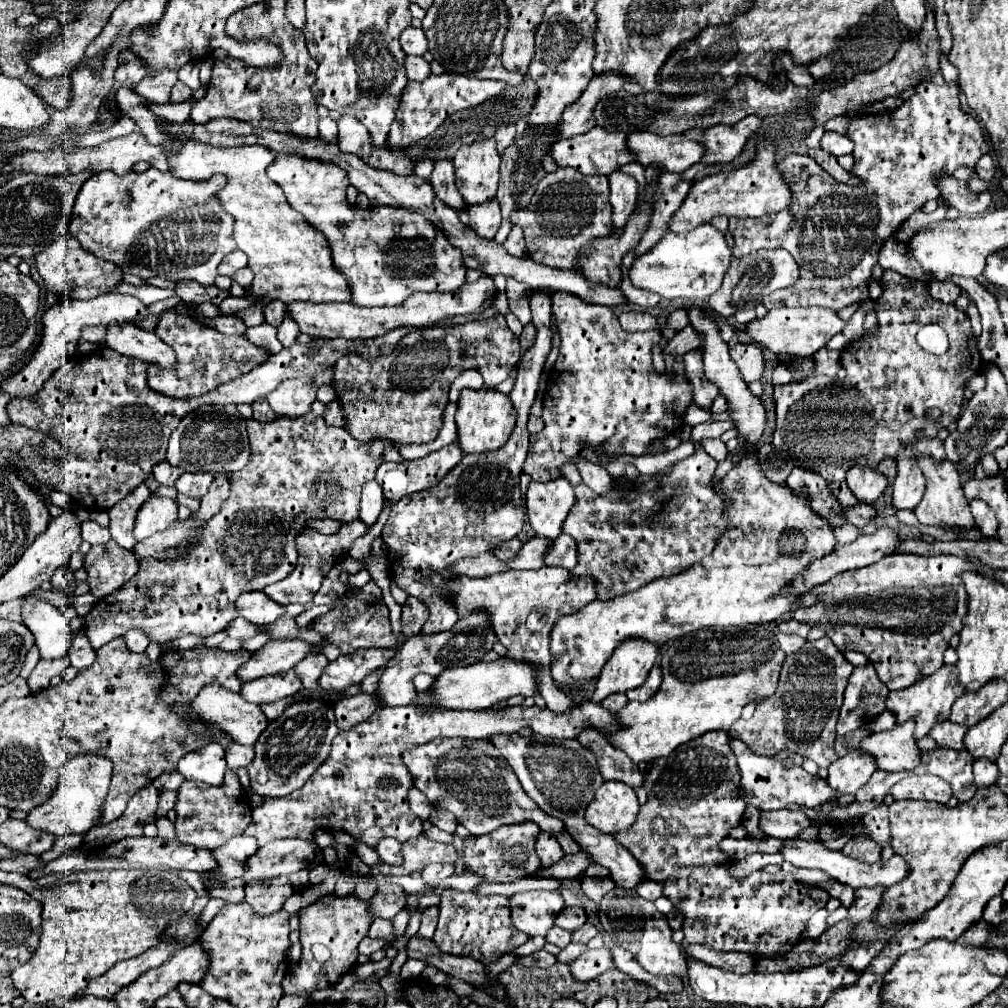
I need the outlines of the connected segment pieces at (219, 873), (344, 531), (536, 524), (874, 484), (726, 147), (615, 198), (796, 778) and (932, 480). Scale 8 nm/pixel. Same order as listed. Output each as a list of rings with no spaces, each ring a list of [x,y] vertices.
[[[234,836],[228,844],[220,846],[218,850],[214,850],[214,858],[218,860],[218,868],[210,874],[214,876],[204,876],[202,874],[202,880],[214,880],[214,882],[230,882],[234,878],[242,878],[242,874],[238,874],[238,862],[244,862],[250,854],[254,854],[256,850],[256,842],[254,838],[248,838],[248,836]]]
[[[354,520],[348,524],[342,524],[340,530],[336,534],[320,534],[314,528],[304,528],[298,536],[296,536],[296,548],[298,548],[298,564],[294,568],[294,572],[284,578],[282,582],[270,584],[264,588],[264,592],[278,604],[308,604],[312,602],[314,594],[318,592],[324,576],[330,572],[332,566],[336,566],[342,558],[348,556],[348,550],[352,546],[352,542],[360,536],[364,536],[368,532],[368,526],[362,520]]]
[[[566,478],[550,482],[530,482],[526,492],[526,510],[530,526],[536,534],[558,538],[562,522],[574,506],[574,488]]]
[[[852,466],[846,474],[846,482],[852,494],[868,504],[874,504],[888,488],[888,478],[870,466]]]
[[[746,116],[744,120],[740,120],[732,126],[716,124],[706,130],[700,130],[700,128],[688,130],[686,132],[688,138],[694,138],[694,140],[706,144],[706,156],[702,158],[702,162],[698,162],[690,170],[686,170],[682,176],[686,180],[694,180],[694,176],[702,170],[702,166],[716,164],[716,162],[732,162],[736,156],[742,154],[748,138],[758,134],[760,126],[762,126],[762,118]]]
[[[614,170],[610,176],[610,204],[612,204],[612,218],[614,228],[622,228],[632,214],[638,198],[638,182],[634,176]]]
[[[731,738],[730,747],[736,754],[738,768],[742,772],[742,782],[737,788],[737,793],[746,804],[756,806],[758,810],[780,810],[790,804],[816,808],[816,806],[822,806],[828,802],[828,800],[818,798],[816,776],[808,774],[804,768],[794,766],[792,770],[784,770],[780,762],[774,762],[772,758],[764,758],[764,756],[750,752],[748,746],[744,742],[740,742],[738,738]]]
[[[920,458],[920,468],[926,476],[926,492],[924,498],[914,509],[914,514],[918,518],[920,524],[924,526],[938,526],[938,528],[954,528],[956,532],[968,532],[968,530],[976,530],[978,526],[974,526],[974,518],[970,514],[970,506],[966,502],[966,496],[962,492],[962,482],[960,482],[960,472],[958,466],[952,462],[940,462],[936,464],[930,458]]]

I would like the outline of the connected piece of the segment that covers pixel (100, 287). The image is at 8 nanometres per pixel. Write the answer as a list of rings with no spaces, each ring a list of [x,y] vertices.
[[[66,232],[54,244],[46,246],[46,250],[42,250],[40,254],[36,254],[36,268],[44,278],[48,290],[56,292],[62,298],[70,296],[76,300],[88,300],[88,298],[112,292],[112,288],[122,282],[122,272],[118,270],[118,266],[82,250],[78,240],[70,232]]]

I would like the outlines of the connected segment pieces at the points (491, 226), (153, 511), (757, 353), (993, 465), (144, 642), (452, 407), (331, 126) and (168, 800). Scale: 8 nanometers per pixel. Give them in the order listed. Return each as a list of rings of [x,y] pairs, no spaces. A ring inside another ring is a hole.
[[[492,198],[488,202],[482,202],[478,206],[468,208],[470,216],[470,228],[480,236],[492,240],[500,228],[500,206],[498,200]]]
[[[152,494],[136,516],[136,540],[144,540],[154,532],[166,530],[170,524],[174,524],[178,518],[178,508],[172,498],[162,498]]]
[[[744,342],[744,344],[738,344],[736,348],[732,348],[730,356],[740,366],[738,370],[742,374],[742,380],[746,380],[746,382],[762,380],[764,364],[766,364],[762,346],[758,346],[756,342]]]
[[[986,454],[984,458],[980,458],[980,462],[974,468],[974,478],[988,478],[988,476],[996,476],[1000,472],[998,462],[992,454]]]
[[[130,630],[126,636],[124,636],[124,642],[126,642],[126,648],[130,652],[144,652],[146,646],[150,644],[150,640],[146,638],[146,634],[142,630]]]
[[[448,402],[446,410],[444,410],[444,418],[442,418],[442,420],[444,420],[444,426],[442,426],[438,438],[436,438],[434,442],[428,442],[428,444],[426,444],[426,448],[428,448],[430,452],[434,452],[434,450],[438,450],[438,448],[442,448],[442,446],[452,444],[452,442],[458,440],[458,436],[456,436],[454,414],[456,414],[456,404],[454,404],[454,402]]]
[[[324,116],[320,122],[322,122],[322,126],[320,126],[320,138],[326,140],[326,142],[332,142],[336,138],[336,122],[330,116]]]
[[[164,790],[162,794],[160,794],[160,802],[158,802],[158,816],[166,816],[168,814],[168,810],[172,810],[174,808],[174,804],[176,804],[176,792],[172,792],[172,790]]]

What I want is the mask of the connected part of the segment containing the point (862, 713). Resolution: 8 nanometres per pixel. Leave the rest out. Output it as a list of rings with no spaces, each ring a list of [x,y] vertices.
[[[872,664],[854,668],[838,718],[838,734],[850,734],[856,728],[872,722],[884,710],[886,696],[888,690],[882,686]]]

